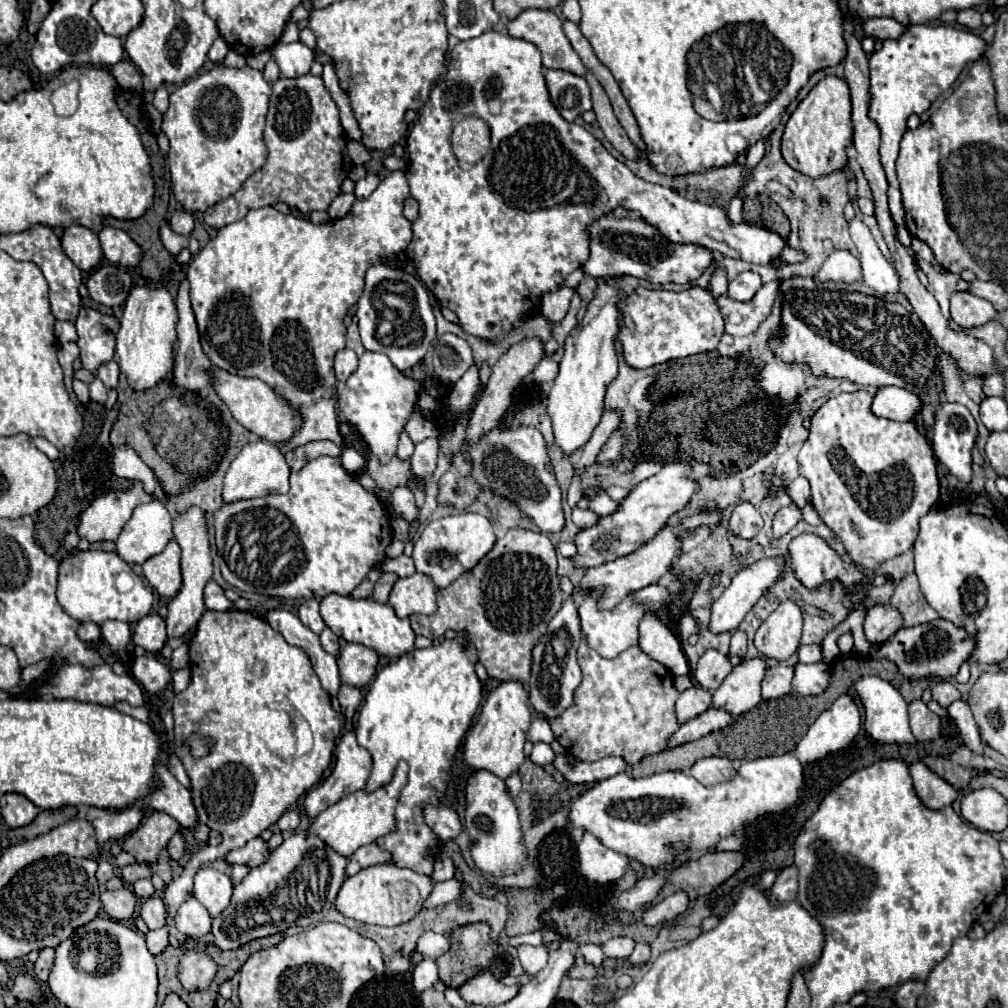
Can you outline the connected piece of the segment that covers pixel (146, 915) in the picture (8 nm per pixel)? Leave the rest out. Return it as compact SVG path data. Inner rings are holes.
M152 895L140 907L140 917L150 929L160 929L166 925L166 909L160 895Z

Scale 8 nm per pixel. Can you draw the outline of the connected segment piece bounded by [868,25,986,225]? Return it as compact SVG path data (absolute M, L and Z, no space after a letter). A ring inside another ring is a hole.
M908 25L906 31L898 39L886 39L882 43L882 49L872 53L872 57L870 57L870 85L872 85L870 93L872 93L872 101L870 101L868 115L872 117L872 121L876 121L876 125L882 131L880 161L882 161L886 177L888 177L888 205L890 205L890 213L892 213L896 225L904 225L904 209L902 209L900 187L898 187L894 163L896 163L896 157L898 157L900 139L906 131L906 119L912 113L922 115L938 95L942 95L946 89L950 89L950 85L958 79L964 65L970 63L970 61L976 61L984 53L984 47L986 47L986 43L968 29L958 29L958 27L948 27L948 25L936 25L936 27L934 25Z

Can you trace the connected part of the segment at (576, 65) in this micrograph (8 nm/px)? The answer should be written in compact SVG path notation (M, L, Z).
M528 9L528 11L520 13L520 17L508 21L506 27L508 27L508 33L510 33L512 37L530 41L530 43L534 43L534 45L542 51L542 65L544 65L544 67L562 69L562 71L570 71L570 73L574 73L574 75L578 75L578 77L586 77L588 69L584 67L584 63L582 63L582 59L578 57L578 53L572 49L568 37L566 37L564 31L562 31L562 21L558 19L558 15L556 15L554 11Z

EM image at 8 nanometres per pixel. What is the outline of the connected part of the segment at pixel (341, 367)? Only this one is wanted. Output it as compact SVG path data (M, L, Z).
M342 349L336 353L334 371L336 371L336 377L340 383L344 383L348 379L348 375L356 371L356 367L358 367L358 357L352 349Z

